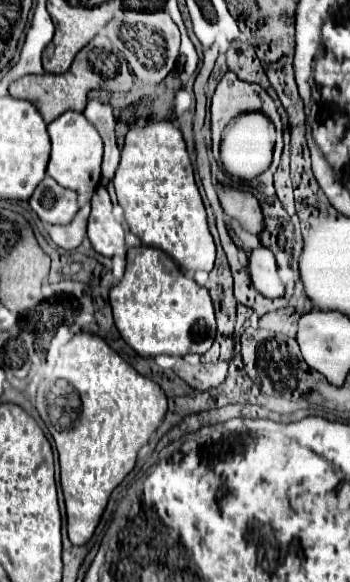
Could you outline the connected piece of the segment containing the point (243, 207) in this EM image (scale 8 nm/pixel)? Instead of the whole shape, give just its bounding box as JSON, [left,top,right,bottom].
[220,187,262,235]

